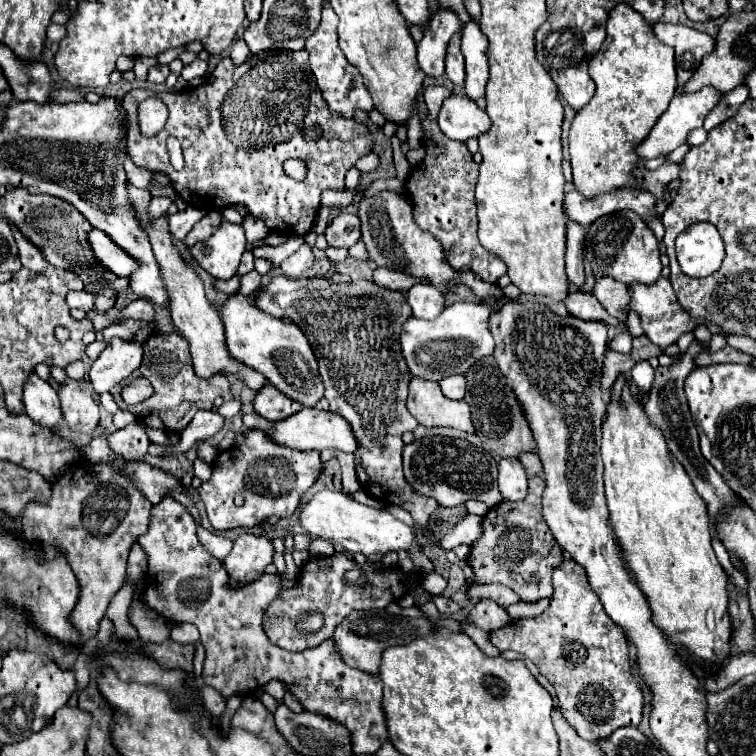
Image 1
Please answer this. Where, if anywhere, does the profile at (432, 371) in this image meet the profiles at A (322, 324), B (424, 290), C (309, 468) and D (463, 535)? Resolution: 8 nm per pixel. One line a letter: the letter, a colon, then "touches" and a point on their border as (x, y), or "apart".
A: touches (401, 347)
B: touches (431, 319)
C: apart
D: apart

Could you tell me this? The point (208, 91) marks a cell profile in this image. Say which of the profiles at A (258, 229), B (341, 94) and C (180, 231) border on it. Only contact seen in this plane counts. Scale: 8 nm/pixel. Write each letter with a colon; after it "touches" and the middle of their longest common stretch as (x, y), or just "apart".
A: touches (261, 219)
B: touches (320, 91)
C: touches (196, 205)

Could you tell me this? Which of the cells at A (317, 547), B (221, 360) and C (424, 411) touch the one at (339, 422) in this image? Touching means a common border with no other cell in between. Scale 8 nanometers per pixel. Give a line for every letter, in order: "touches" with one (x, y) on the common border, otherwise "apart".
A: apart
B: apart
C: apart

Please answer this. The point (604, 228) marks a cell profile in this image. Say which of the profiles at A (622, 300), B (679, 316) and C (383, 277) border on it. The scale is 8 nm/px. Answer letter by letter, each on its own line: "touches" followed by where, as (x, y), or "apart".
A: touches (613, 279)
B: touches (644, 283)
C: apart

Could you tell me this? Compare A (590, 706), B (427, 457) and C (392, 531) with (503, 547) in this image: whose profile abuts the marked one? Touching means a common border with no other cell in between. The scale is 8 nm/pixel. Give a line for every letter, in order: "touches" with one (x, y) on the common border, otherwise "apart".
A: touches (552, 575)
B: touches (496, 505)
C: apart

